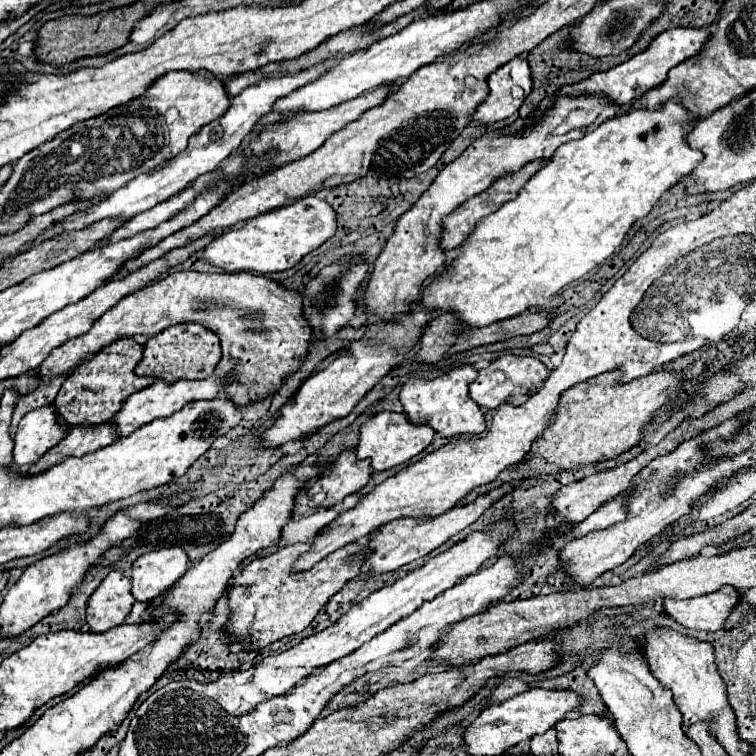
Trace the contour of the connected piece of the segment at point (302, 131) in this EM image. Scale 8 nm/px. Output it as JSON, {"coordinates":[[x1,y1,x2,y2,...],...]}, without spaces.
{"coordinates":[[378,87,370,93,364,93,352,101,346,101,342,105,336,105,328,111,318,111,318,113,300,113,296,119,290,119,288,125,286,123,278,123,278,125,272,125,272,127,266,127,264,131,260,131,260,137,252,139,250,145,244,149,244,153,248,157,258,157,262,151,266,151,268,147,278,147,280,153,278,157,272,161,272,167,278,167,278,165,284,165,284,163,290,163,290,161,296,161,298,157,304,157,308,153,312,153,316,147,320,147,332,133,340,131,344,125,348,125,350,121,358,119,366,109,370,107,376,107,380,105,388,95,388,89,386,87]]}

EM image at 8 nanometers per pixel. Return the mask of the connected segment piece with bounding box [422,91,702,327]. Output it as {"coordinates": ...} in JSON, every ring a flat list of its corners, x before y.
{"coordinates":[[684,91,676,93,672,99,668,99,666,103,662,103,660,109,632,109,632,111,626,111,622,115,614,115,614,117,606,119,590,135,584,135,582,139,574,139,574,141,568,141,568,143,560,145,556,149,556,153,552,155,552,159,548,159,546,165,524,185,524,189,520,189,520,193,518,193,516,199,504,203,496,213,484,217,476,225,474,233,460,245,460,255,450,265,446,265,446,269,442,273,438,273,424,287,424,291,422,291,424,305,428,305,430,309,450,309,468,327,486,327,486,325,490,325,494,321,502,321,502,319,510,319,514,315,520,315,520,313,528,311,530,307,538,307,544,299,556,295,562,287,566,287,568,283,584,277,588,271,592,271,596,265,600,265,606,257,610,257,622,245,622,241,624,241,626,233,630,231,632,223,636,223,638,219,646,217,654,209,654,205,660,201,660,197,664,193,668,193,682,177,690,175,690,171,702,161,702,155,688,145,688,133,698,123,698,117,694,113,690,113,690,109,684,107,682,97,684,97]]}

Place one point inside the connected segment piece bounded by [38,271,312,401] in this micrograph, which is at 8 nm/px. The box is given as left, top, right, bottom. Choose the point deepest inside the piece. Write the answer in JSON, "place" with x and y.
{"place":[264,338]}

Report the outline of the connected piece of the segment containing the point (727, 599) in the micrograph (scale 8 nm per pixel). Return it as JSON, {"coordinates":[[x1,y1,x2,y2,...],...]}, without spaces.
{"coordinates":[[724,585,724,589,718,589,716,593,692,597,688,601,664,599,664,611,684,627,718,631,736,601,738,591,732,585]]}

